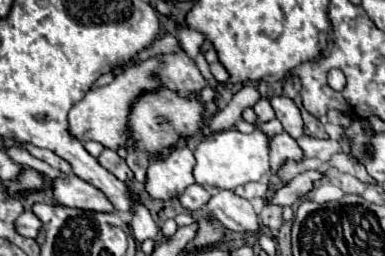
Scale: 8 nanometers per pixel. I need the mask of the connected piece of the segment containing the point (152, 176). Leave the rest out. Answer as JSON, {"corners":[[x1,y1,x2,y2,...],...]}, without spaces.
{"corners":[[188,147,174,149,166,159,156,159,146,171,146,191,152,199,174,199,194,183,194,155]]}

